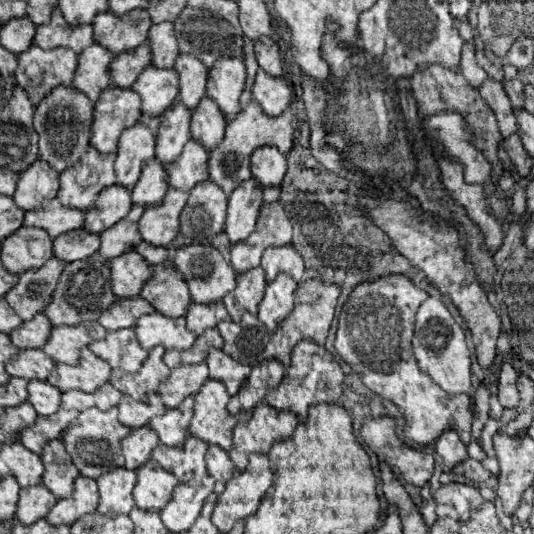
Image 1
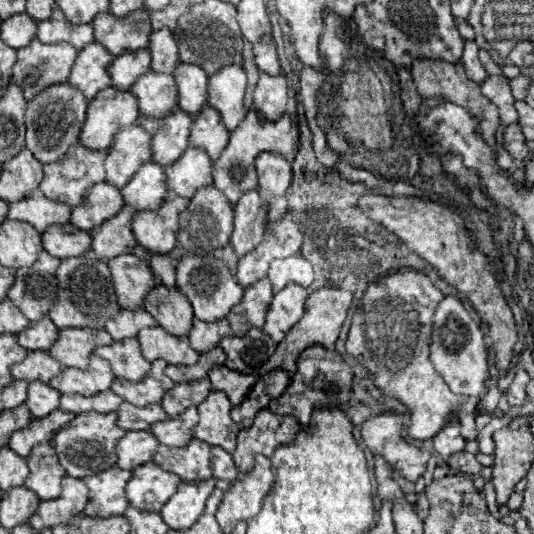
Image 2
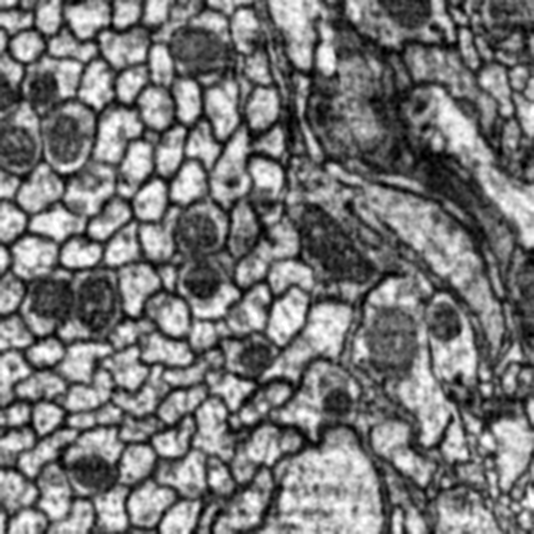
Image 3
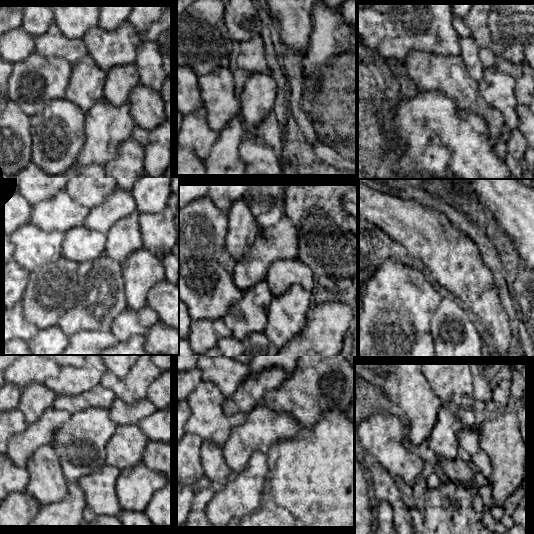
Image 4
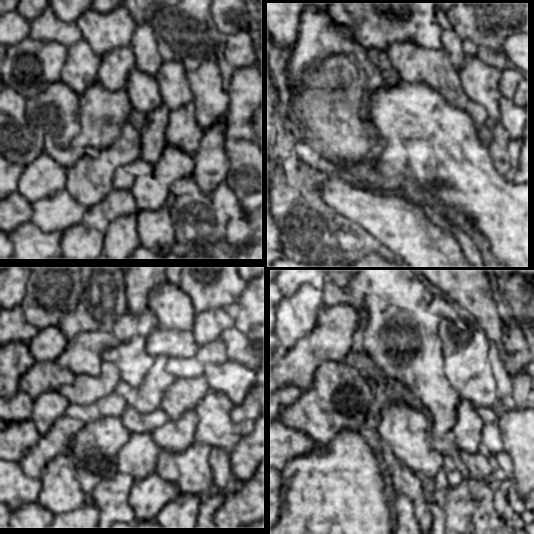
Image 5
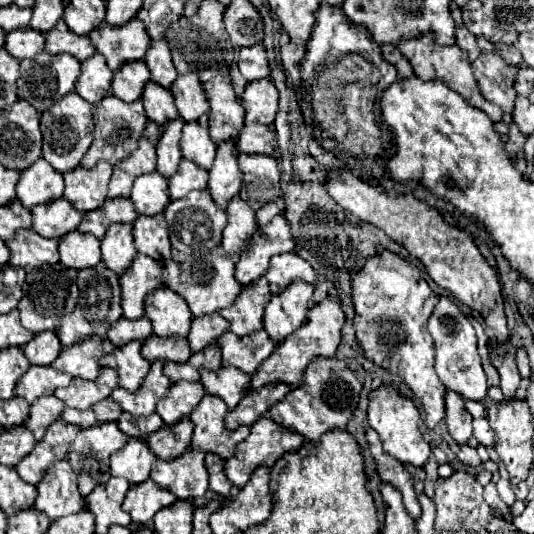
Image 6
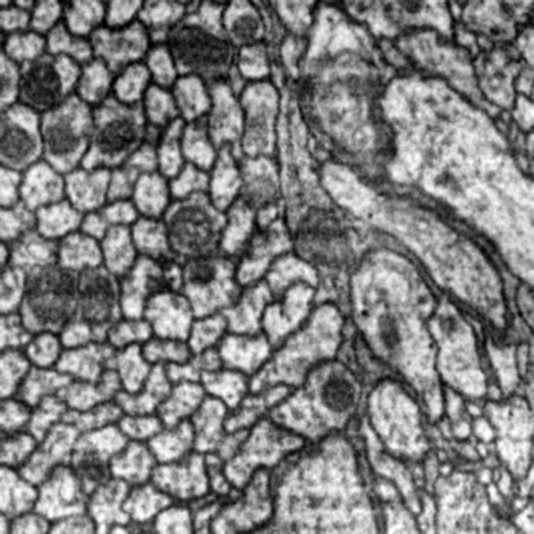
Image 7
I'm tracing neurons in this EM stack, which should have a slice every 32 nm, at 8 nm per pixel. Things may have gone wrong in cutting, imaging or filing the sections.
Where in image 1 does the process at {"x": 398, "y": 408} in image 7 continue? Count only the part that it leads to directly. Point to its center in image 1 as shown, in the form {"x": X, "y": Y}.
{"x": 381, "y": 436}

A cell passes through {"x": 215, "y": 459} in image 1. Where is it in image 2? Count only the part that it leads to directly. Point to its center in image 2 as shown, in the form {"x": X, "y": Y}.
{"x": 223, "y": 467}

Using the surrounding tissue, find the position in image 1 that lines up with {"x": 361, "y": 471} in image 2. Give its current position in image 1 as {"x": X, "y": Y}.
{"x": 366, "y": 469}

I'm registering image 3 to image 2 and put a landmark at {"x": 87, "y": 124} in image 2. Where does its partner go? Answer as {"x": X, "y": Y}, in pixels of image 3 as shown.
{"x": 98, "y": 136}

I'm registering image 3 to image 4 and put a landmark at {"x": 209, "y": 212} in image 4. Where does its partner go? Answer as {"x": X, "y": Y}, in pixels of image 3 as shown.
{"x": 210, "y": 213}

